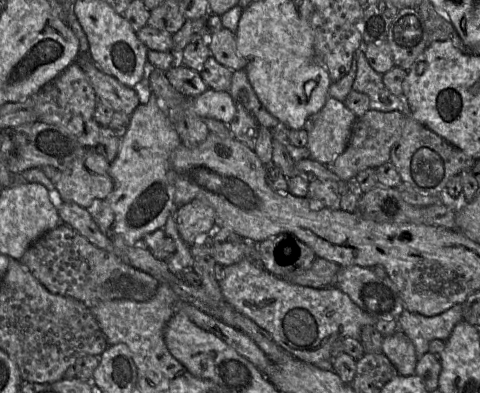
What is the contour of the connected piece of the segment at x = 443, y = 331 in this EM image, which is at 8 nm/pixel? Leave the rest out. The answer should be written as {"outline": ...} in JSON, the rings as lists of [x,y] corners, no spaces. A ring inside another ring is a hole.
{"outline":[[[456,304],[435,316],[424,316],[404,310],[397,318],[397,324],[413,343],[417,361],[428,352],[429,343],[434,339],[447,340],[455,325],[464,320],[462,304]]]}

